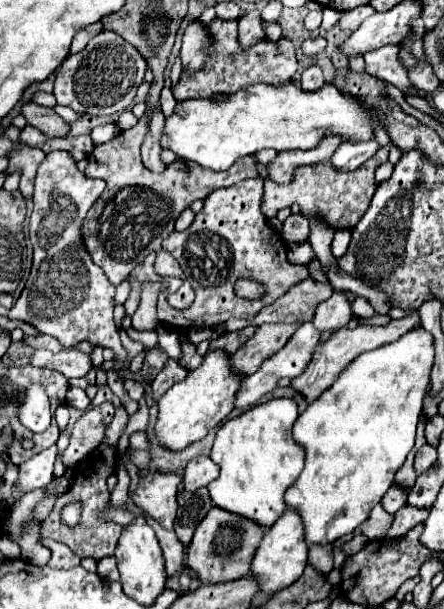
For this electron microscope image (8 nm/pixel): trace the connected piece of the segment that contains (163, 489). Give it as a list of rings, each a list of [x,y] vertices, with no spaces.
[[[146,473],[130,499],[164,529],[174,529],[178,511],[176,491],[180,481],[182,477],[174,473]]]

